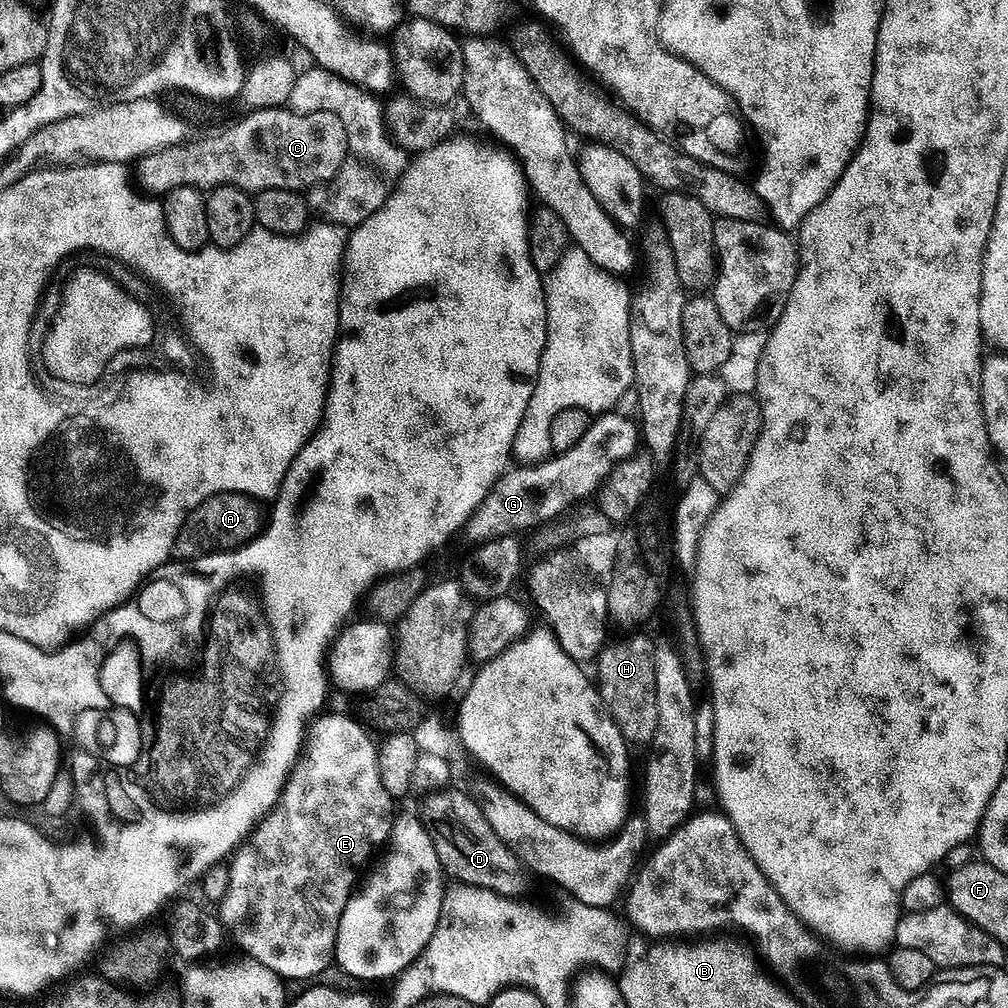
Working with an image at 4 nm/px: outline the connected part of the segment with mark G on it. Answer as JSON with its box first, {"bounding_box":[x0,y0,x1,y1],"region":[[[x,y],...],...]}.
{"bounding_box":[466,410,638,542],"region":[[[620,410],[597,415],[578,446],[570,446],[570,450],[554,454],[538,464],[509,467],[466,521],[466,533],[475,542],[485,542],[497,540],[499,536],[521,534],[535,524],[554,519],[570,504],[584,499],[591,492],[593,495],[610,470],[631,455],[637,446],[638,424],[633,417],[631,420],[623,416]]]}

